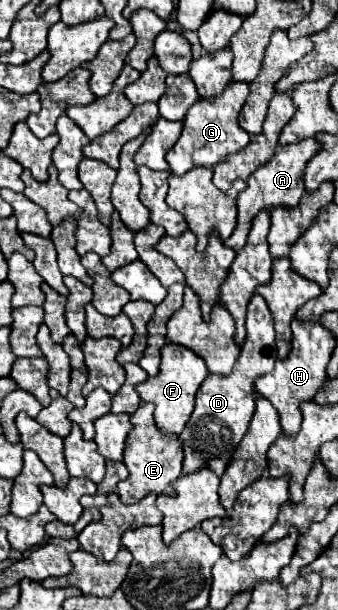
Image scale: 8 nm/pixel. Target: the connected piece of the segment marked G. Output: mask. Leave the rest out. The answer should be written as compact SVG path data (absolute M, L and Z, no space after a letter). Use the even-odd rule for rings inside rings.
M232 80L232 84L228 84L228 88L224 88L222 96L216 96L212 100L200 98L188 110L180 138L166 154L166 160L174 174L184 174L194 166L214 168L218 162L224 160L224 156L238 152L240 148L244 148L250 142L250 134L244 132L238 124L238 114L246 102L246 96L248 96L248 84Z

